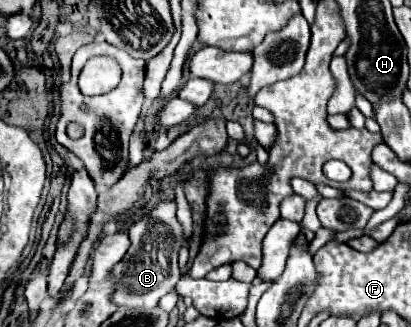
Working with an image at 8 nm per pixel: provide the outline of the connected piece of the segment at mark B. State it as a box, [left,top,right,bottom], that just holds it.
[111,202,183,310]

